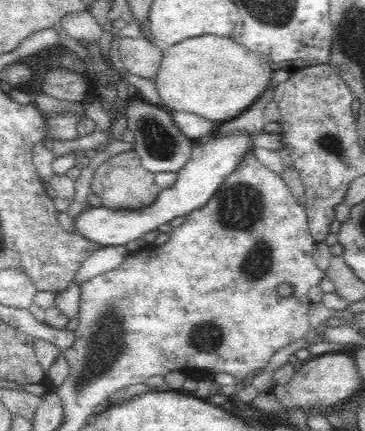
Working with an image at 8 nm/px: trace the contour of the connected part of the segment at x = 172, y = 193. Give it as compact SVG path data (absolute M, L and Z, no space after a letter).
M234 132L222 134L218 137L211 136L207 143L195 142L191 149L191 156L186 165L177 174L177 180L172 187L161 190L152 205L142 209L108 209L107 207L91 207L82 211L76 219L76 234L86 237L93 243L102 246L126 246L129 242L143 238L147 233L158 230L164 223L169 223L177 217L186 217L192 211L201 209L218 191L224 179L240 165L242 157L253 151L252 135L254 132Z

